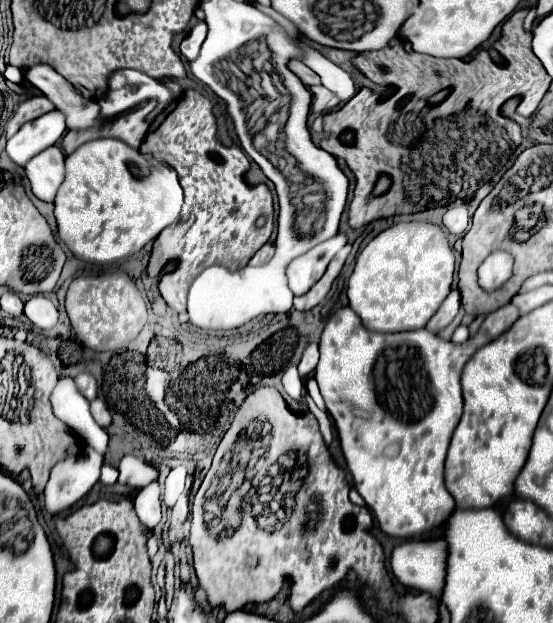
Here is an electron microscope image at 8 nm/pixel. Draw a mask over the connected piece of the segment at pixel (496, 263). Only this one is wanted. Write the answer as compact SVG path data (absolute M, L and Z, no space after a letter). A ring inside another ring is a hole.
M493 252L479 266L479 286L487 292L503 286L513 270L513 256L509 252Z

